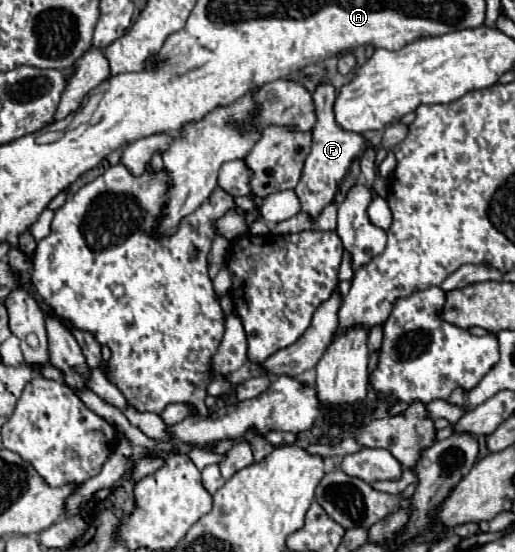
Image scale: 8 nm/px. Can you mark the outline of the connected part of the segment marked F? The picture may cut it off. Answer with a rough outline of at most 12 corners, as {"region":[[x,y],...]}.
{"region":[[336,89],[314,93],[312,151],[296,185],[312,217],[334,201],[362,135],[334,117]]}

